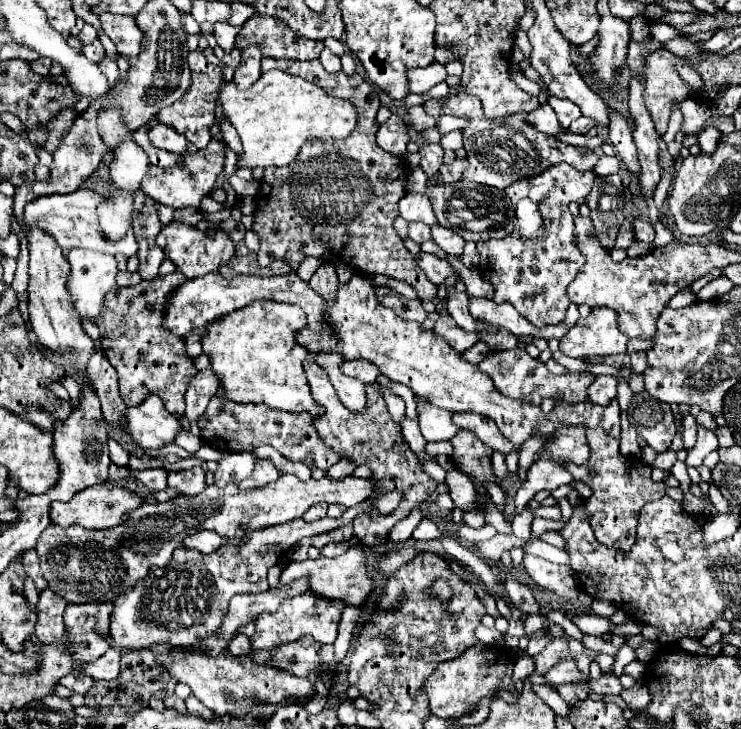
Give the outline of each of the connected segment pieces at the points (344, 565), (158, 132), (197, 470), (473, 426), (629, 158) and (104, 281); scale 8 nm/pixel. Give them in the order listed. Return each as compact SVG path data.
M353 545L343 555L333 557L333 559L327 559L327 557L321 555L317 559L305 559L305 561L289 563L287 569L283 569L279 587L287 587L291 581L301 579L305 575L311 577L311 583L309 583L311 591L315 591L317 595L327 597L327 599L341 599L347 605L363 605L377 587L375 579L371 579L371 575L369 575L369 567L367 567L367 561L365 561L365 551L361 549L361 545Z
M159 121L151 123L151 127L149 127L149 139L157 147L167 149L171 153L179 153L179 155L183 155L187 151L187 145L189 145L189 141L183 135L179 135L173 127L167 127L165 123L159 123Z
M193 467L187 471L169 471L167 485L183 491L185 495L195 495L205 489L205 471L203 467Z
M455 413L453 421L461 427L471 431L479 441L483 441L487 447L491 447L493 451L499 451L503 455L509 455L511 451L519 451L519 447L515 447L511 441L507 441L501 431L495 427L495 423L491 423L491 419L487 419L485 415L475 415L475 413Z
M607 105L607 109L609 109L609 119L611 119L609 139L611 139L613 147L617 149L621 161L627 165L627 169L631 173L639 173L639 159L637 159L633 137L631 137L631 127L629 127L627 119L621 113L617 113L611 105Z
M71 251L67 259L71 265L71 273L67 275L67 291L71 291L71 307L79 311L79 321L99 317L105 295L115 287L117 275L115 257L99 251Z

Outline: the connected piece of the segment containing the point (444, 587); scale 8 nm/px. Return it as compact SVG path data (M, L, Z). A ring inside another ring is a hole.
M437 579L435 585L431 587L431 595L435 599L439 599L441 603L449 603L449 599L451 599L451 587L447 585L445 579Z

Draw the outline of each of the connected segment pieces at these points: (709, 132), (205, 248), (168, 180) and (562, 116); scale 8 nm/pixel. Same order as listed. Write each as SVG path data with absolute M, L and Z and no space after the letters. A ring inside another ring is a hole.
M707 127L707 129L697 137L697 141L701 143L701 151L703 151L703 153L715 151L715 147L717 147L717 143L719 143L721 137L723 137L723 135L721 135L721 131L719 131L717 127Z
M171 221L169 225L165 225L157 235L157 245L177 265L177 269L183 275L187 275L189 279L203 277L207 273L217 273L219 265L223 263L223 251L225 251L227 241L229 241L229 237L223 231L217 231L215 235L207 235L193 225L185 225L185 223L177 223L177 221Z
M211 139L211 143L205 149L183 155L183 167L163 169L163 167L151 165L147 169L147 175L143 177L143 183L137 187L137 191L169 207L177 207L177 209L199 207L201 199L207 197L217 187L217 175L223 171L223 161L225 161L223 149L225 149L225 143L221 139Z
M550 96L548 103L555 109L555 113L557 113L559 123L561 123L563 129L567 129L567 127L571 125L571 121L575 121L575 119L581 117L579 107L575 107L575 103L571 103L571 101L565 101L565 99Z

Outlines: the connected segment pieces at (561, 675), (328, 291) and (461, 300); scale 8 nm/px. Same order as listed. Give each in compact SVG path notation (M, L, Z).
M561 661L557 665L553 665L547 673L545 673L545 681L549 685L563 685L563 683L573 683L585 679L583 673L577 669L575 661Z
M323 265L321 269L317 269L309 281L311 289L319 295L323 295L325 299L335 299L335 287L339 285L337 281L337 273L331 265Z
M451 287L451 289L449 289L449 295L447 295L447 311L449 311L449 315L453 315L455 323L457 323L461 329L465 329L465 331L475 331L475 319L471 317L467 305L469 305L467 293L461 293L461 291L457 291L455 287Z

